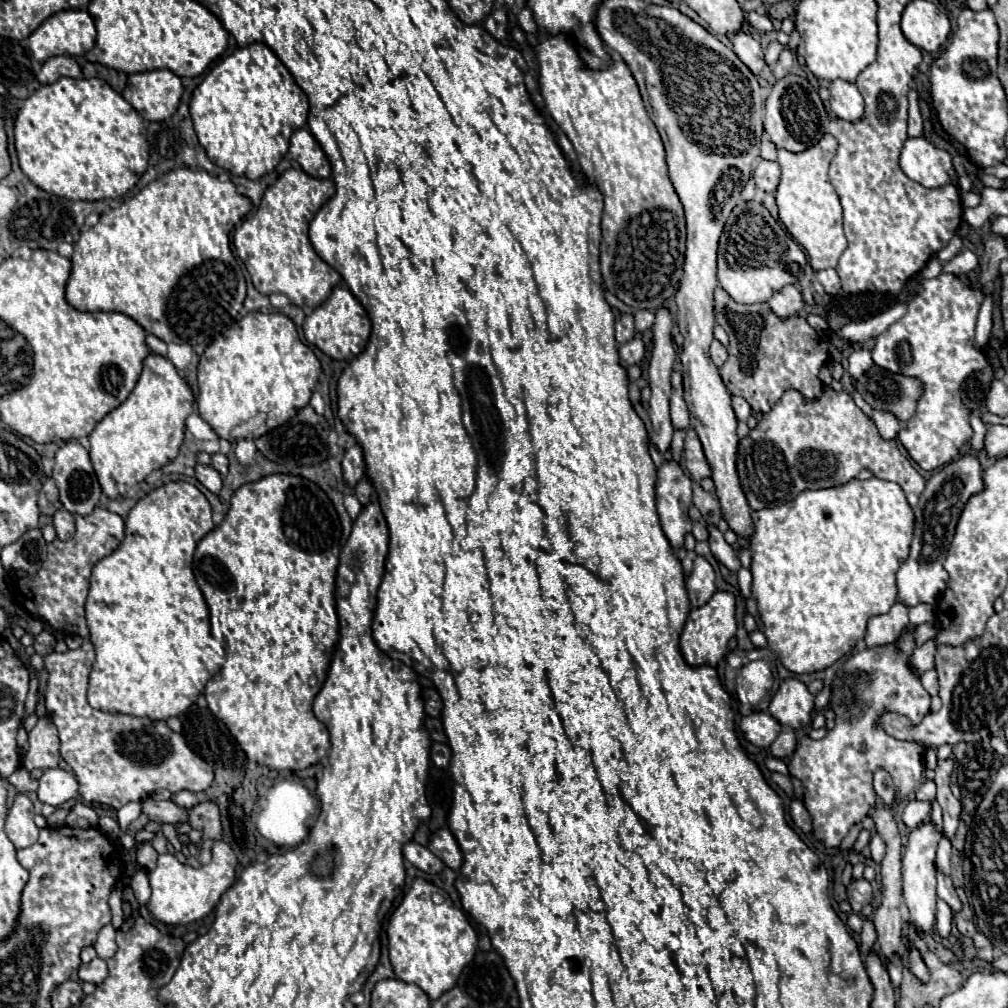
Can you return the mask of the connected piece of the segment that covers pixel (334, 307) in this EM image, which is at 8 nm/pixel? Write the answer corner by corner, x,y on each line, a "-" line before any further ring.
337,285
331,291
329,299
315,307
315,311
305,319
303,333
311,345
319,347
329,357
347,359
361,353
361,349
365,347
365,341
371,335
371,321
363,305
351,295
351,291
343,285

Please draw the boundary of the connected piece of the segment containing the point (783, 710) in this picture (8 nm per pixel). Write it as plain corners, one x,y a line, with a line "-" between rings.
785,679
777,693
771,699
769,705
769,713
787,727
801,727
801,725
809,725
811,721
811,711
813,711
813,695
809,693
809,689
799,681
799,679

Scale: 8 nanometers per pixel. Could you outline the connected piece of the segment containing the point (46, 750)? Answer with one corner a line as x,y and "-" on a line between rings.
41,717
33,731
29,733
29,749
23,756
23,767
33,769
49,769
59,767
59,737
57,727
49,717

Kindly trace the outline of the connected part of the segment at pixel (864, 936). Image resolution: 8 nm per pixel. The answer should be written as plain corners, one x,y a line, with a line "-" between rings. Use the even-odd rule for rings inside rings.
865,919
865,923
863,923
863,931
861,931
861,953
863,953
863,955
867,955
867,953
873,949
875,939
877,939
875,925
873,925
873,921

